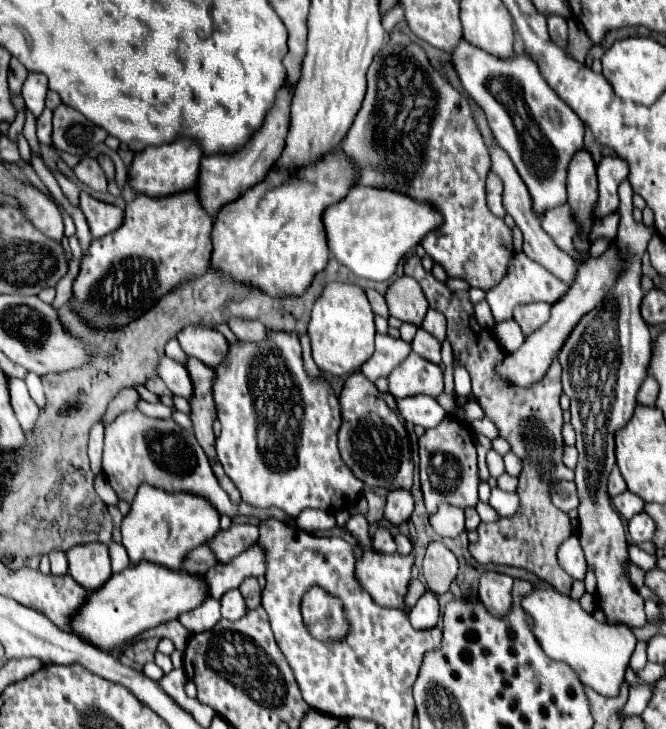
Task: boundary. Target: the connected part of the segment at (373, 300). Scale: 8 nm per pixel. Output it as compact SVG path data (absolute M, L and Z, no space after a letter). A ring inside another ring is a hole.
M366 288L366 296L368 296L368 300L370 300L370 306L372 306L374 314L380 314L380 316L388 318L388 308L386 308L384 296L382 296L378 290L374 290L374 288Z

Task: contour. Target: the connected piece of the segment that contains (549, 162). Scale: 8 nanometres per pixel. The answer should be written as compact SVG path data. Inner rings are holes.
M462 40L458 44L458 48L454 50L452 64L454 64L464 88L468 90L468 94L484 108L488 124L490 124L496 140L512 158L518 174L522 176L522 180L532 196L536 214L544 216L550 208L562 206L566 202L566 170L568 170L572 156L582 150L582 140L584 140L584 124L576 116L576 112L564 100L560 100L560 96L556 96L556 92L552 92L552 88L548 88L548 84L544 82L542 74L536 68L536 62L530 56L514 56L510 60L502 60L502 58L492 56L492 54L472 46L470 42Z

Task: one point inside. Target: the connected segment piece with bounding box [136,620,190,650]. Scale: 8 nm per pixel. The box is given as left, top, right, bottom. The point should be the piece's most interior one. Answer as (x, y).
(174, 630)

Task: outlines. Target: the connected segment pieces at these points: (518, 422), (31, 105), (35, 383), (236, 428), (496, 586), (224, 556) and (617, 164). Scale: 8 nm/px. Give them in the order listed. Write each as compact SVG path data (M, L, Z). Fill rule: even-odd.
M410 254L404 262L404 274L416 278L426 294L426 300L430 304L430 308L442 312L448 320L448 342L452 344L454 350L454 364L464 366L470 376L472 376L472 398L482 406L484 416L490 418L500 436L512 446L512 452L522 460L522 472L520 472L520 484L518 484L518 496L520 496L520 508L512 518L500 518L496 524L480 524L478 526L478 534L480 540L476 544L470 544L470 554L480 562L480 564L510 564L510 566L518 566L518 568L526 568L530 572L534 572L538 578L548 580L552 586L556 586L556 590L560 594L570 594L572 588L572 578L558 566L556 560L556 550L558 546L572 536L572 522L570 516L566 512L562 512L560 508L556 508L552 504L550 498L550 488L560 482L560 480L574 480L574 470L566 468L562 462L564 456L564 438L562 438L562 408L560 408L560 394L562 394L562 384L560 384L560 364L554 358L548 372L532 386L522 388L516 384L510 384L506 380L502 380L502 376L498 374L498 366L502 364L502 360L506 358L504 348L498 344L496 336L492 330L482 328L476 318L474 318L474 306L468 298L468 292L452 292L444 282L438 282L432 272L426 272L422 268L422 262L416 254Z
M30 72L28 78L26 78L26 82L24 82L22 96L24 96L26 108L32 110L34 116L38 116L38 114L42 112L46 92L48 92L48 80L44 78L44 74L40 74L40 72Z
M28 372L24 381L32 399L39 408L43 408L44 404L46 404L46 398L40 377L32 372Z
M268 332L264 344L232 344L230 354L216 368L214 400L222 434L216 440L218 460L242 494L242 500L254 508L278 506L292 518L304 508L320 508L338 512L352 508L362 492L362 482L346 468L338 450L340 430L340 402L322 378L312 382L302 368L302 350L296 334Z
M486 570L480 576L478 594L480 600L488 606L488 612L496 616L504 616L504 612L510 608L510 590L512 590L512 576L500 574L494 570Z
M232 524L228 530L218 532L208 546L216 552L220 562L230 562L258 540L258 526L254 524Z
M604 156L598 164L598 218L618 210L618 186L628 176L628 164L618 156Z

